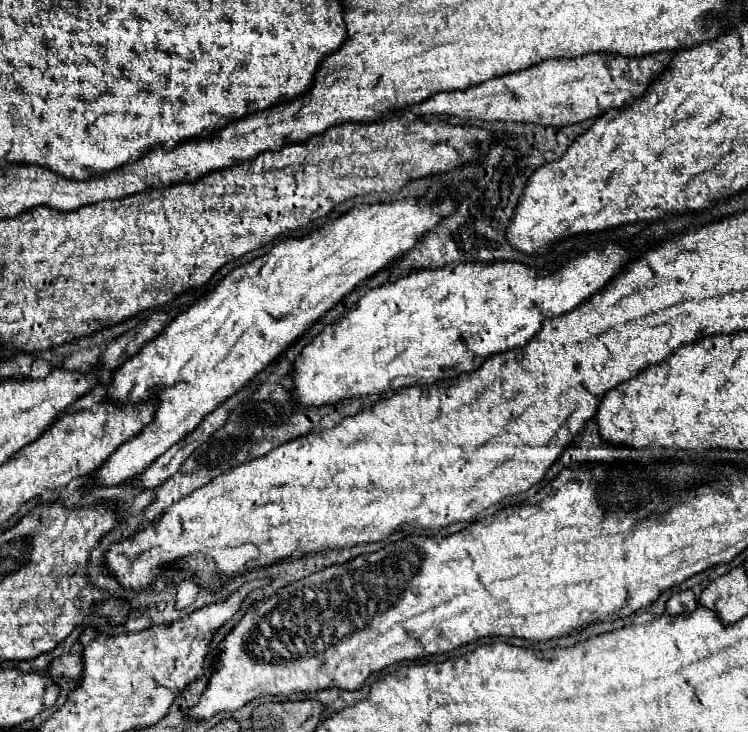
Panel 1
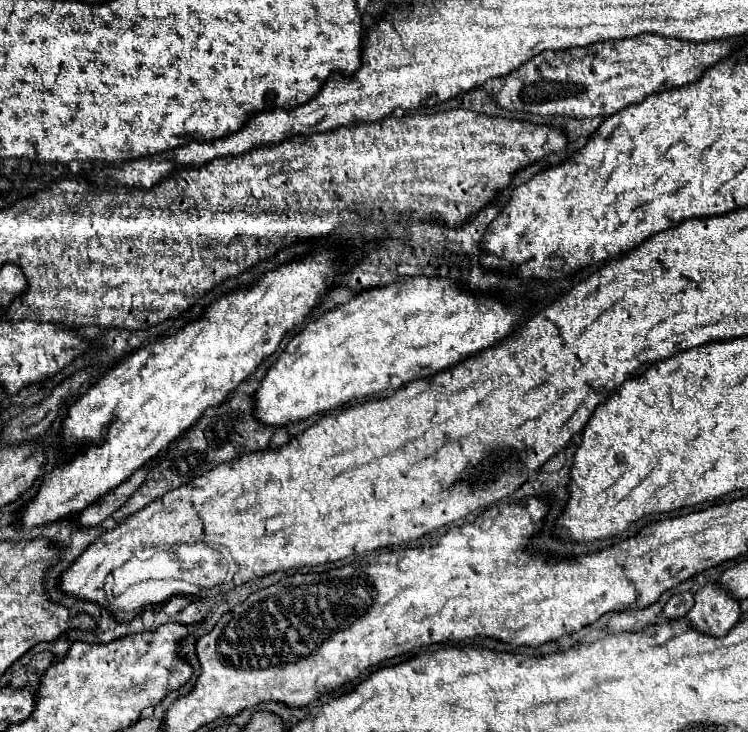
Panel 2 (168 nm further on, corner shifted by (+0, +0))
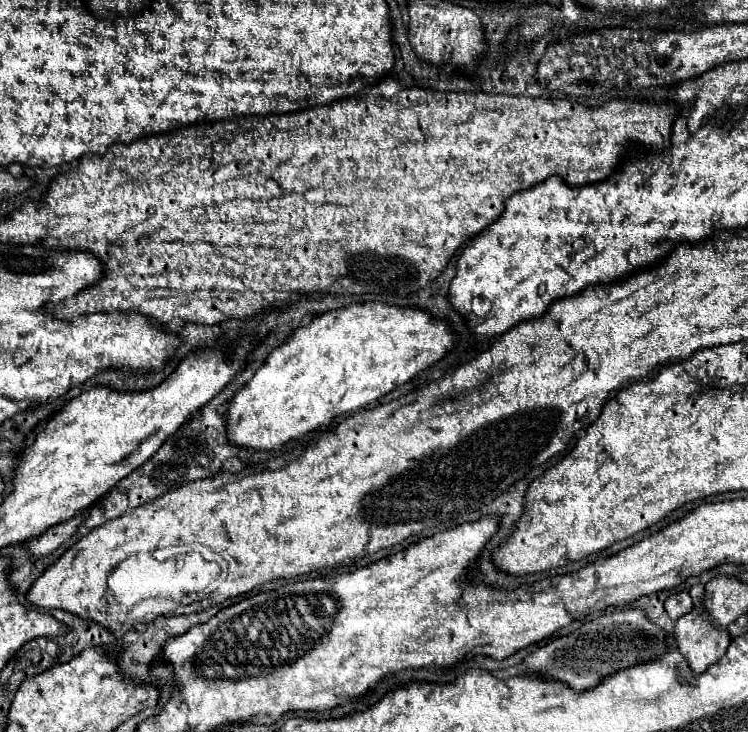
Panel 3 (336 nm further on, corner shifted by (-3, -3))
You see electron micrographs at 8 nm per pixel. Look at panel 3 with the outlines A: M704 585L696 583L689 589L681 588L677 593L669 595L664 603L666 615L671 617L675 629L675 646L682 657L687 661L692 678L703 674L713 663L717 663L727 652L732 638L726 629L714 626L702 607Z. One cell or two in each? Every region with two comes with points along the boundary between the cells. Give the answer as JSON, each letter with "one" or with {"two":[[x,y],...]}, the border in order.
{"A":{"two":[[687,589],[692,600],[692,608],[675,621]]}}

